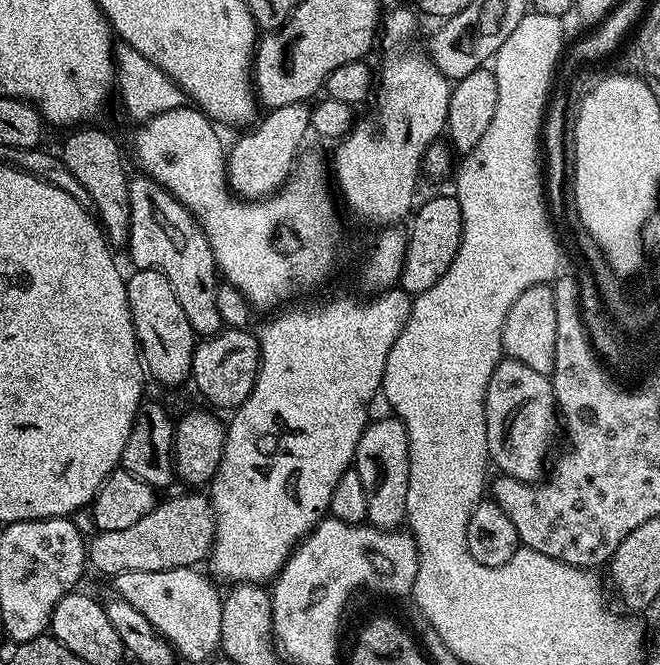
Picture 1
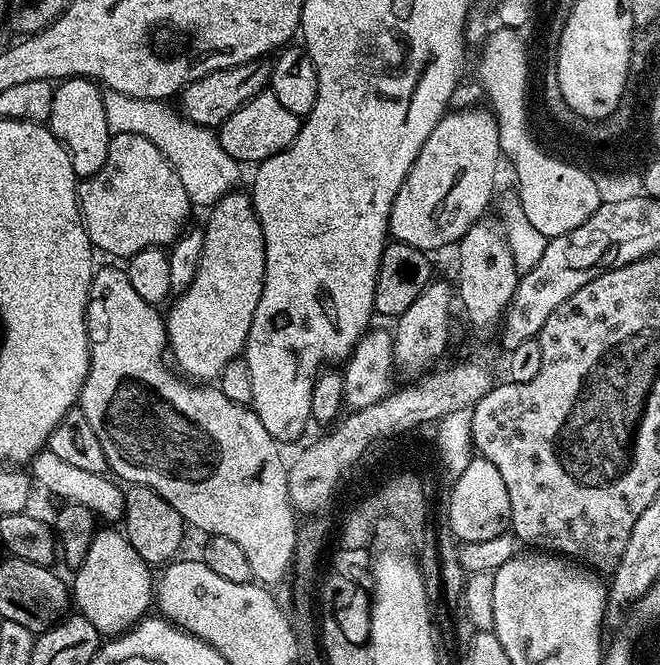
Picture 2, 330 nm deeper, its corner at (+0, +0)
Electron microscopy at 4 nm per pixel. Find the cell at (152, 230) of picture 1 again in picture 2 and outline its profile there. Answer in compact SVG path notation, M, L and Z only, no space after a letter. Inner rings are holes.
M132 133L113 135L106 162L96 174L79 181L76 197L93 249L101 248L121 258L138 254L138 250L170 246L185 231L188 215L194 211L181 179L162 150Z

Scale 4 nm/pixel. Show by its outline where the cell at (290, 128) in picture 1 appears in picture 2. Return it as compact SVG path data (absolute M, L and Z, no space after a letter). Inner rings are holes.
M240 191L227 192L211 205L208 225L202 228L204 245L198 274L194 274L188 289L171 301L172 309L166 312L167 351L171 359L172 356L176 359L175 367L196 382L215 381L226 362L243 353L254 310L258 310L258 298L262 298L266 266L264 235L251 195Z

